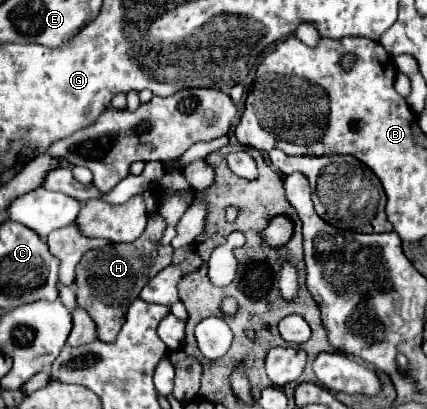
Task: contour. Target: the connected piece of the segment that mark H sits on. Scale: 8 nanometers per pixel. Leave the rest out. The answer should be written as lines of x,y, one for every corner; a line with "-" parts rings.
150,214
148,216
148,226
142,232
142,236
134,242
128,244
108,244
104,248
90,250
82,256
80,264
76,266
76,302
82,306
90,318
96,322
98,328
98,338
104,342
112,342
122,328
122,322
126,318
126,310
130,302
134,302
144,288
144,284
150,280
150,276
156,276
162,268
166,268
172,262
174,248
172,246
162,246
158,248
158,256
152,260
148,266
144,260
150,256
154,250
158,238
166,230
166,220
160,214

